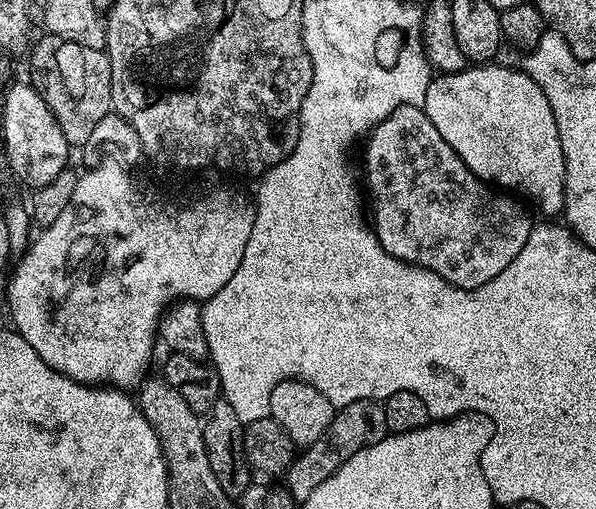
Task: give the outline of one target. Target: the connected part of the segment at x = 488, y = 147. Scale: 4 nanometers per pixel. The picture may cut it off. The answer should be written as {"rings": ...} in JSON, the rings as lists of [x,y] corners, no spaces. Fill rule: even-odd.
{"rings":[[[490,62],[466,66],[461,72],[434,75],[427,86],[423,107],[427,118],[435,122],[435,130],[443,134],[443,142],[459,154],[478,178],[505,190],[518,188],[522,197],[530,196],[549,216],[564,209],[565,159],[559,126],[547,94],[520,67],[504,68],[501,62]]]}

